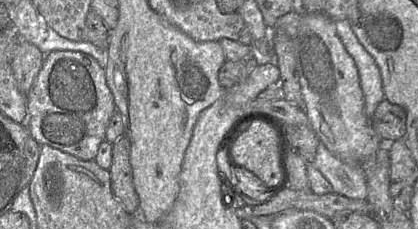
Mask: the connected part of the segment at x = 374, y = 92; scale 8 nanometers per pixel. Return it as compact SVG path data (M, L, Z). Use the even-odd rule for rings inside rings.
M348 18L335 21L335 26L345 49L357 66L364 95L365 114L371 119L379 103L385 99L380 70L374 58L358 41Z

